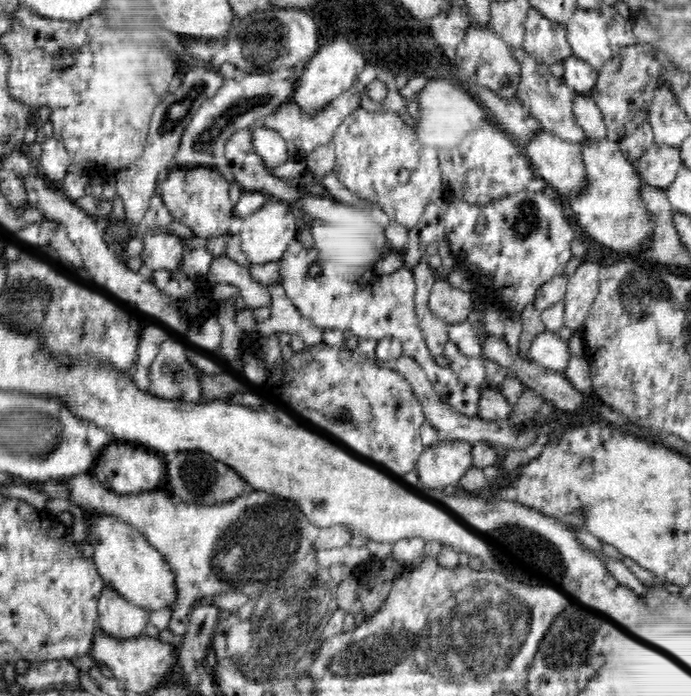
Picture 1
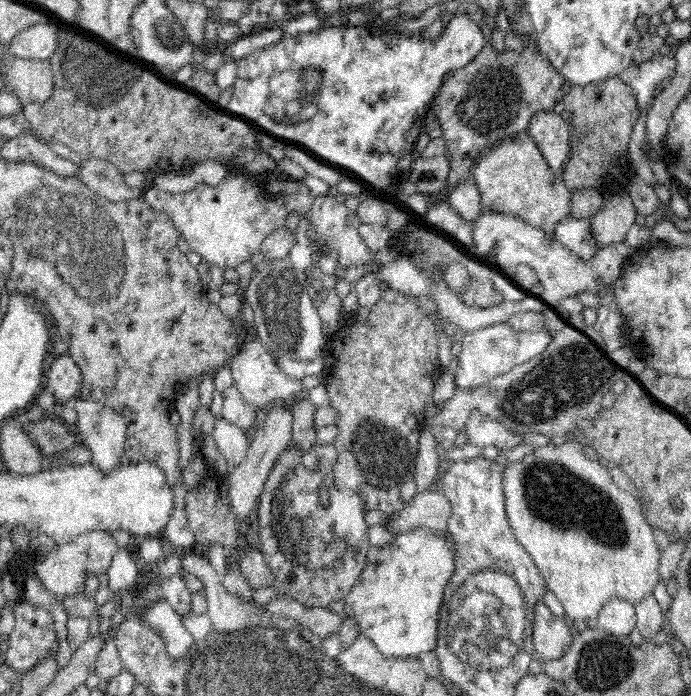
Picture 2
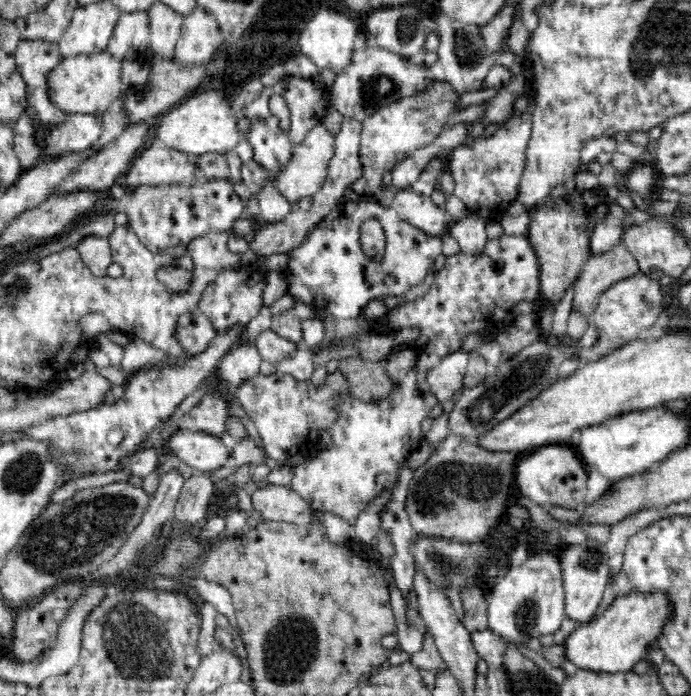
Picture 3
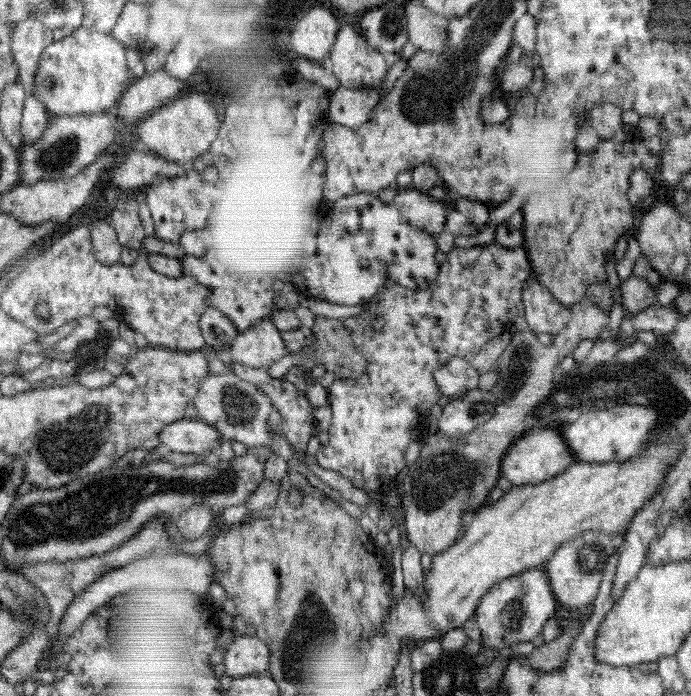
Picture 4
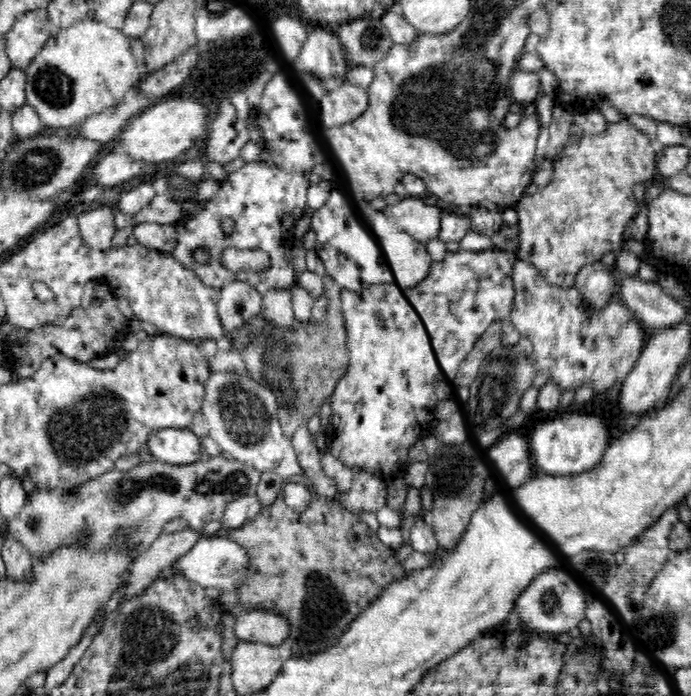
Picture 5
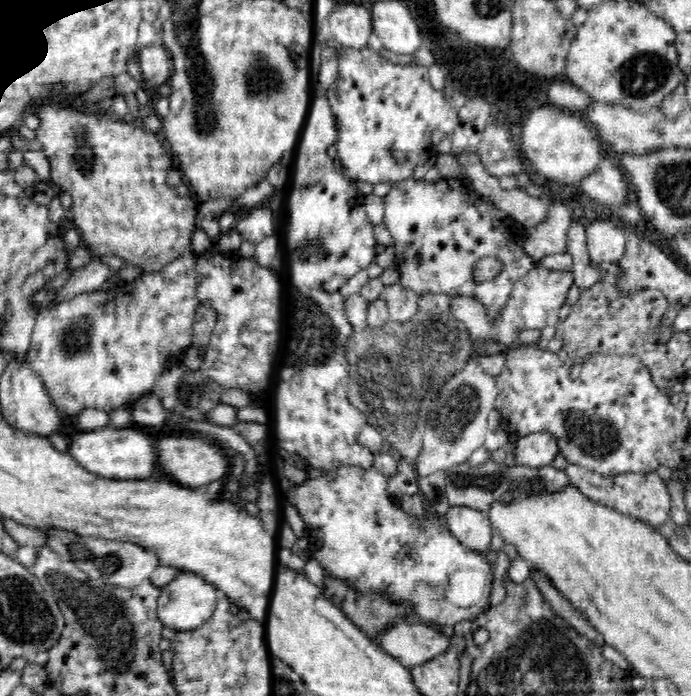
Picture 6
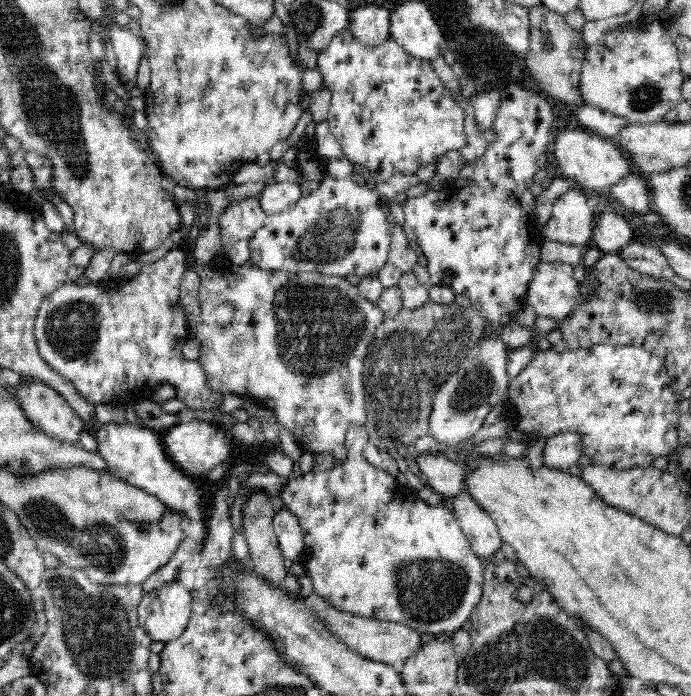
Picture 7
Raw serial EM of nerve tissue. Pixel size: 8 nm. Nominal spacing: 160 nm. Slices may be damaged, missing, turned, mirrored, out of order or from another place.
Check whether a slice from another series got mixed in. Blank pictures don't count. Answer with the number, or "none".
2

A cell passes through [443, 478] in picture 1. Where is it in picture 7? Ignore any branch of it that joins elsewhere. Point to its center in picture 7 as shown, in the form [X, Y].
[562, 451]

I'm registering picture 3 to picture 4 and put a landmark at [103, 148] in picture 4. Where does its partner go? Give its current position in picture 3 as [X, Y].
[94, 156]

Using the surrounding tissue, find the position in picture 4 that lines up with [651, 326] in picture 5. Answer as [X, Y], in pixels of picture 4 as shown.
[663, 333]

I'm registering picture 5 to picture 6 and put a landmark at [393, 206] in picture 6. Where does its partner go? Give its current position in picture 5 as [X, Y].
[295, 191]

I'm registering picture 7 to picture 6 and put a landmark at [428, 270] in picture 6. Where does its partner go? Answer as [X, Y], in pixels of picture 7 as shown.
[448, 271]

